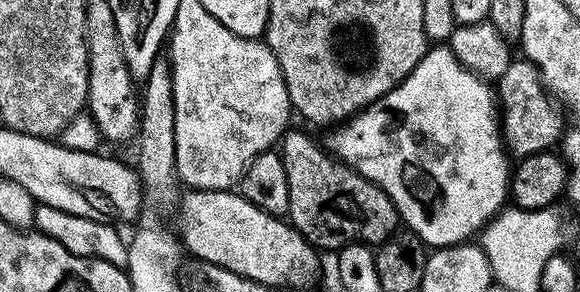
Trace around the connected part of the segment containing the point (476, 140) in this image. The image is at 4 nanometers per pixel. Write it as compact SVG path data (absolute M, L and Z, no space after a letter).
M433 47L426 52L424 59L403 79L400 85L395 86L390 93L383 95L375 103L371 103L362 113L348 121L338 124L332 130L333 133L327 140L327 148L338 161L349 165L359 175L366 177L371 183L375 183L389 196L391 203L396 207L400 220L407 224L408 232L416 235L429 247L444 247L447 245L460 245L468 242L469 237L480 234L483 228L501 212L509 197L509 183L511 180L511 161L507 156L507 150L501 136L499 124L499 105L495 100L494 90L488 80L477 76L471 69L465 69L459 59L447 47Z

